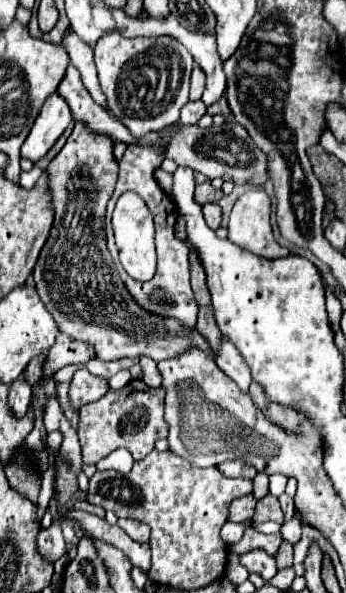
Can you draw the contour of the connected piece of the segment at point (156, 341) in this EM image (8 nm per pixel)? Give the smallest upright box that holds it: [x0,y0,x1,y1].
[32,122,212,362]

